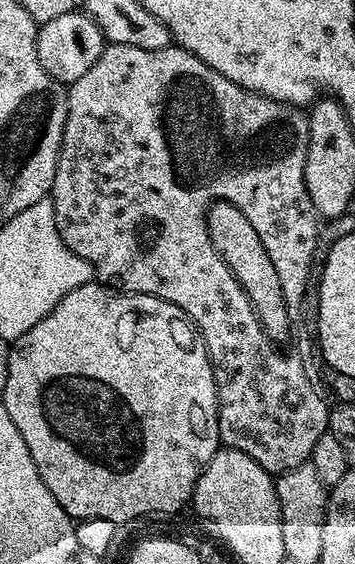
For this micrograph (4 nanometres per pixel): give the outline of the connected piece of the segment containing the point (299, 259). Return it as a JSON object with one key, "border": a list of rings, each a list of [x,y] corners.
{"border":[[[116,42],[103,49],[100,58],[88,68],[88,72],[84,72],[84,76],[69,83],[66,92],[66,123],[62,133],[62,147],[56,164],[52,191],[59,236],[63,238],[68,249],[76,256],[83,257],[93,267],[93,273],[99,283],[118,292],[151,294],[160,300],[168,300],[190,317],[198,333],[202,335],[202,343],[206,345],[206,353],[210,355],[210,367],[214,370],[214,383],[218,389],[218,436],[221,445],[231,450],[244,452],[244,456],[252,456],[252,460],[256,460],[256,464],[260,464],[260,468],[267,470],[271,476],[283,474],[285,470],[291,470],[310,461],[310,453],[316,440],[320,440],[320,436],[328,432],[330,410],[325,400],[314,391],[305,361],[300,363],[300,370],[296,369],[296,372],[292,374],[292,378],[296,378],[292,380],[292,386],[298,388],[297,392],[288,391],[288,386],[282,384],[282,372],[266,370],[266,360],[262,360],[262,354],[258,354],[258,344],[252,344],[252,338],[230,338],[230,336],[238,336],[238,330],[232,332],[236,326],[230,324],[234,322],[234,318],[228,318],[228,320],[216,318],[214,300],[218,292],[216,290],[217,254],[204,254],[204,240],[210,238],[206,227],[206,216],[208,207],[217,199],[230,202],[243,212],[244,216],[251,221],[252,228],[256,228],[256,236],[260,236],[260,244],[264,244],[272,265],[276,267],[276,276],[280,276],[280,288],[284,288],[291,313],[301,313],[302,301],[308,284],[308,272],[312,264],[312,252],[316,252],[316,240],[320,229],[320,219],[314,212],[314,205],[304,184],[304,160],[308,146],[309,127],[310,119],[305,109],[287,106],[284,102],[277,102],[268,96],[260,96],[248,88],[240,88],[240,84],[232,84],[228,76],[220,76],[220,72],[208,68],[204,60],[192,56],[192,52],[188,52],[183,46],[171,44],[159,50],[149,50]]]}

